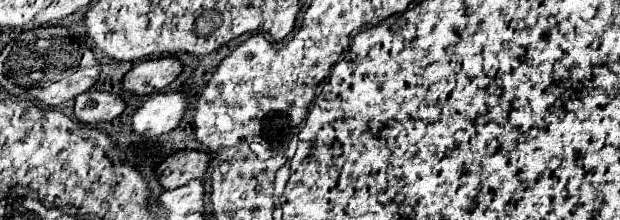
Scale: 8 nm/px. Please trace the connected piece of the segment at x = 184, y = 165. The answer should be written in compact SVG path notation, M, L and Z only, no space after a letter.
M178 150L160 162L160 186L164 190L174 190L194 178L202 178L210 156L198 150Z

